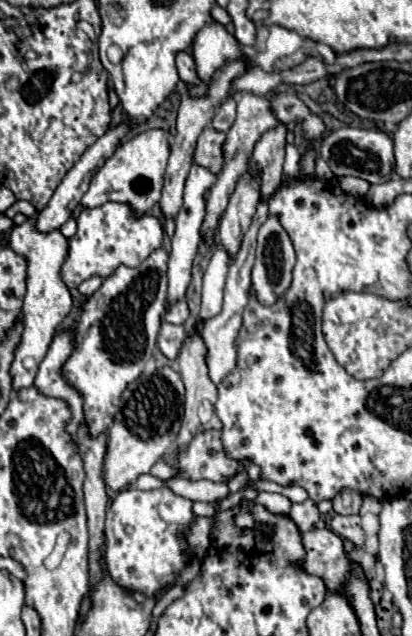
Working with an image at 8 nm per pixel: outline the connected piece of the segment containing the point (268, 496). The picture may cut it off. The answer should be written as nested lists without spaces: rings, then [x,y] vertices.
[[[259,493],[257,499],[255,499],[257,505],[263,505],[267,511],[271,511],[275,515],[285,515],[287,513],[287,503],[285,501],[289,501],[289,499],[283,497],[283,495],[277,495],[277,493]]]

